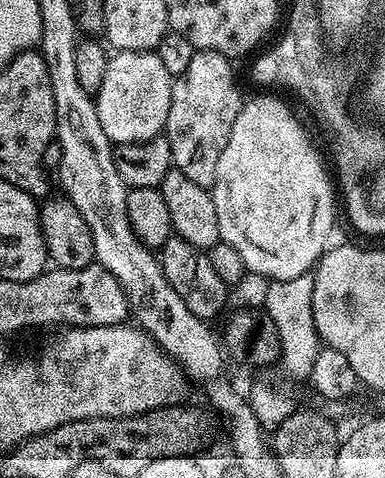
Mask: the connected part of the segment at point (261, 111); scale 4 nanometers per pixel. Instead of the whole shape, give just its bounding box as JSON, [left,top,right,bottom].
[209,94,337,281]

